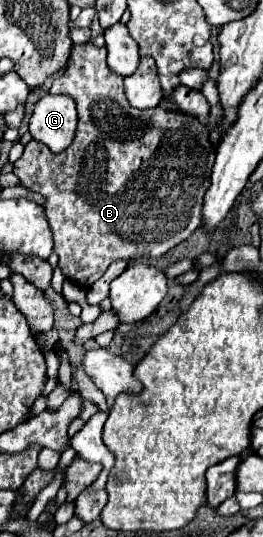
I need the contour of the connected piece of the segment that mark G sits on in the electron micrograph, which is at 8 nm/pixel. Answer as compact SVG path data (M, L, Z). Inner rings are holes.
M46 94L36 102L30 118L30 134L46 144L52 152L62 152L70 146L78 124L76 102L66 94Z

